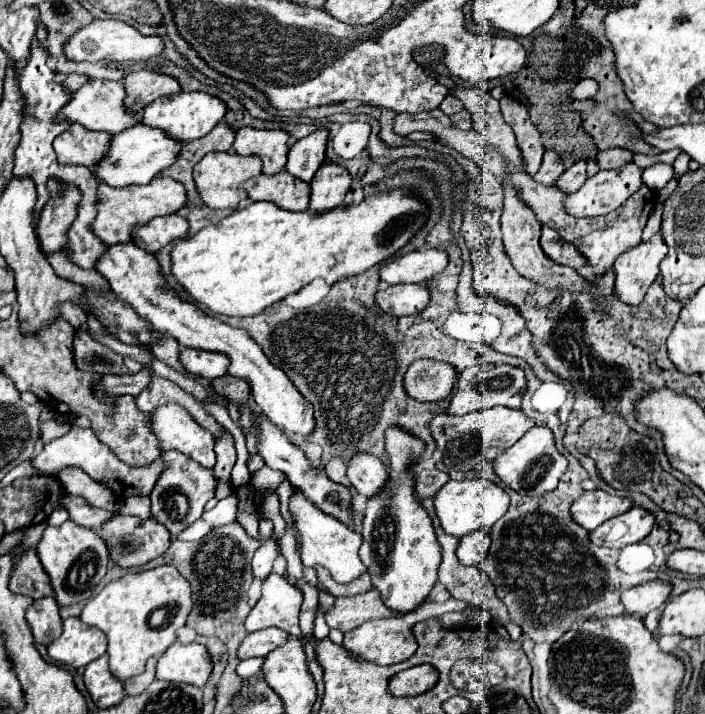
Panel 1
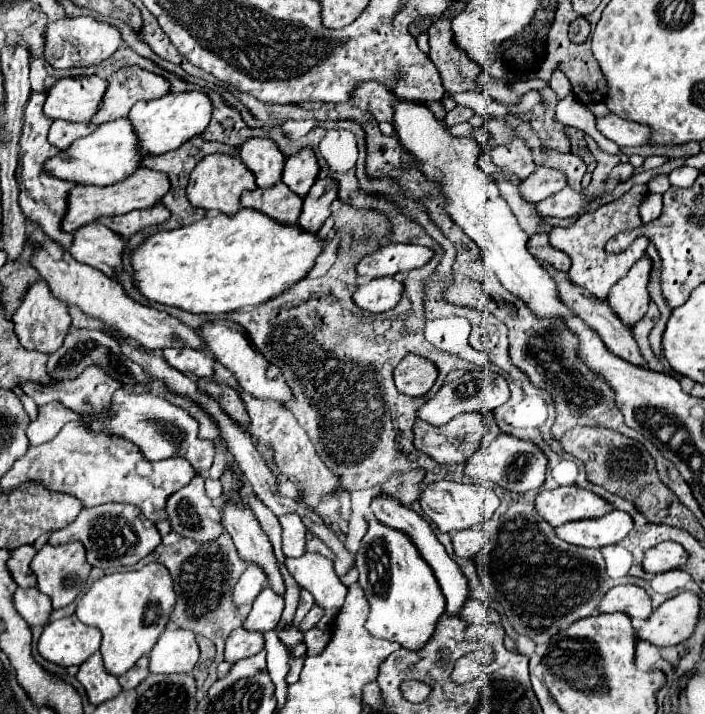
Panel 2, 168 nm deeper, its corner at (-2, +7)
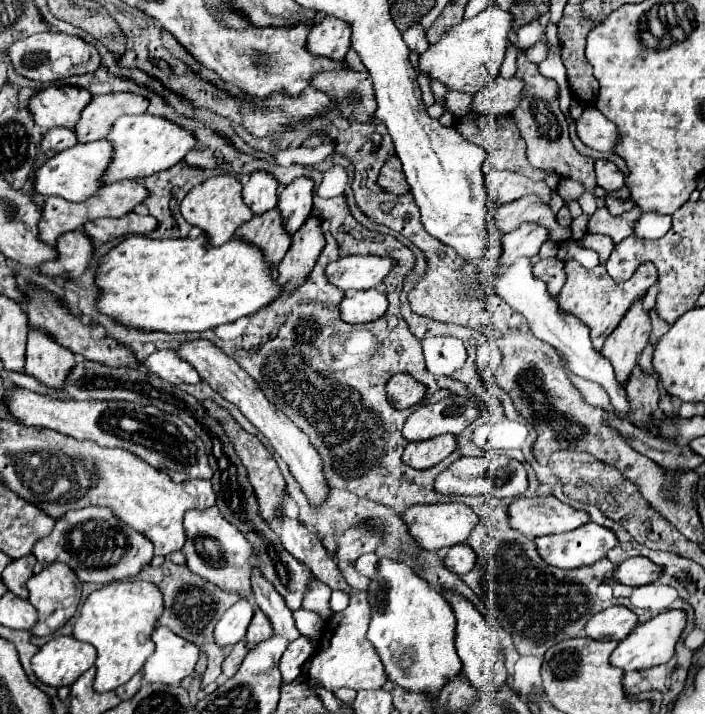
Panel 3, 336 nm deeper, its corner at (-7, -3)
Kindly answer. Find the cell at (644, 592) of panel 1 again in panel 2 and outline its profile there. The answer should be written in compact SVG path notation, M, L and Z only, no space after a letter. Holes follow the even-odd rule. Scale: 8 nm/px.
M635 584L615 586L603 596L599 604L599 612L625 612L631 618L645 620L653 612L651 596L645 588Z

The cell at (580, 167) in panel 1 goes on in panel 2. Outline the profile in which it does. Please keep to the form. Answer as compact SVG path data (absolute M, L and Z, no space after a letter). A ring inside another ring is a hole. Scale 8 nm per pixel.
M539 166L535 174L531 174L525 182L523 182L523 188L519 190L521 196L527 200L527 202L541 202L543 198L563 190L567 186L567 176L561 172L561 170L555 170L555 168L547 168L547 166Z

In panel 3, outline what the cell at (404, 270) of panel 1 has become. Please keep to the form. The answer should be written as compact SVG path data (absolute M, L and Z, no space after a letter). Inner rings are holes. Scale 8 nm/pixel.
M342 256L326 266L326 278L342 292L370 290L380 286L384 276L394 268L390 258L380 256Z

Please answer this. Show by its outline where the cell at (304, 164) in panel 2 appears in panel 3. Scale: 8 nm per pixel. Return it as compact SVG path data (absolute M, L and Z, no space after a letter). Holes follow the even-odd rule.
M298 178L290 186L284 186L278 196L278 212L284 230L292 236L312 214L312 180Z

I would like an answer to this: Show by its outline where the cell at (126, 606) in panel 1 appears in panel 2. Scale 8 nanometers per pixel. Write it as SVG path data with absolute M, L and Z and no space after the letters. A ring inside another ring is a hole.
M149 562L139 570L113 572L93 582L89 592L79 600L75 614L83 624L91 624L101 630L101 654L105 670L113 676L121 676L155 646L171 618L175 600L169 570L159 562ZM151 608L155 612L151 612Z

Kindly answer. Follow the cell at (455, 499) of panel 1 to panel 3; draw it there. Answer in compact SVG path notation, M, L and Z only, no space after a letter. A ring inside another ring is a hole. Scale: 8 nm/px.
M450 502L450 504L432 504L432 506L414 506L408 508L402 514L410 536L416 540L416 544L424 550L440 550L440 548L450 548L456 544L464 544L472 526L476 526L478 516L460 502Z

